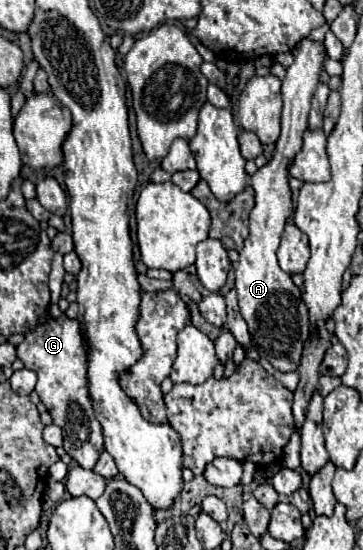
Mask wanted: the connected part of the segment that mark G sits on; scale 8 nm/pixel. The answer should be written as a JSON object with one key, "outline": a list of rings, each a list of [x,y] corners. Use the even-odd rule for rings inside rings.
{"outline":[[[66,315],[56,319],[48,317],[42,325],[36,325],[24,335],[24,341],[18,345],[18,359],[26,369],[38,375],[36,393],[52,415],[54,425],[62,427],[66,453],[84,469],[92,469],[100,457],[100,451],[104,449],[104,441],[102,425],[98,423],[90,403],[86,383],[86,341],[80,321],[68,319]]]}

